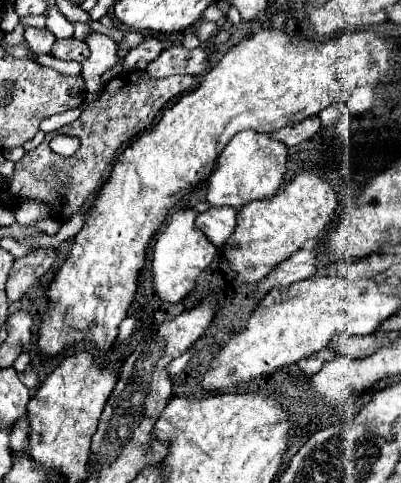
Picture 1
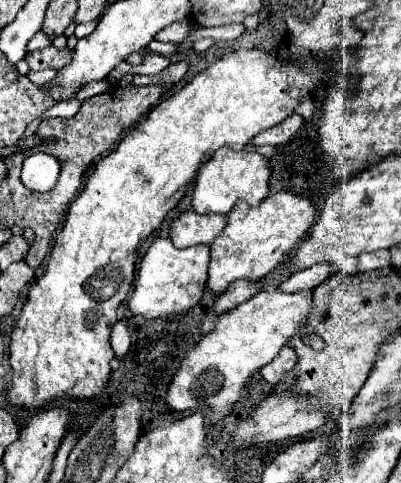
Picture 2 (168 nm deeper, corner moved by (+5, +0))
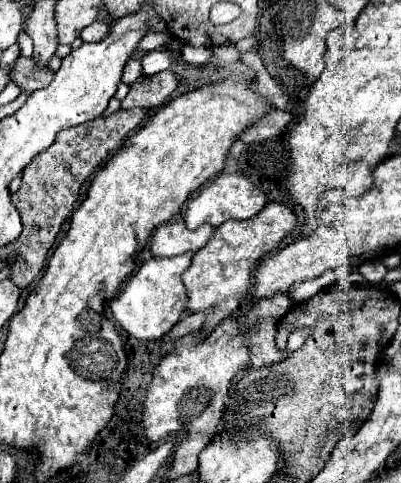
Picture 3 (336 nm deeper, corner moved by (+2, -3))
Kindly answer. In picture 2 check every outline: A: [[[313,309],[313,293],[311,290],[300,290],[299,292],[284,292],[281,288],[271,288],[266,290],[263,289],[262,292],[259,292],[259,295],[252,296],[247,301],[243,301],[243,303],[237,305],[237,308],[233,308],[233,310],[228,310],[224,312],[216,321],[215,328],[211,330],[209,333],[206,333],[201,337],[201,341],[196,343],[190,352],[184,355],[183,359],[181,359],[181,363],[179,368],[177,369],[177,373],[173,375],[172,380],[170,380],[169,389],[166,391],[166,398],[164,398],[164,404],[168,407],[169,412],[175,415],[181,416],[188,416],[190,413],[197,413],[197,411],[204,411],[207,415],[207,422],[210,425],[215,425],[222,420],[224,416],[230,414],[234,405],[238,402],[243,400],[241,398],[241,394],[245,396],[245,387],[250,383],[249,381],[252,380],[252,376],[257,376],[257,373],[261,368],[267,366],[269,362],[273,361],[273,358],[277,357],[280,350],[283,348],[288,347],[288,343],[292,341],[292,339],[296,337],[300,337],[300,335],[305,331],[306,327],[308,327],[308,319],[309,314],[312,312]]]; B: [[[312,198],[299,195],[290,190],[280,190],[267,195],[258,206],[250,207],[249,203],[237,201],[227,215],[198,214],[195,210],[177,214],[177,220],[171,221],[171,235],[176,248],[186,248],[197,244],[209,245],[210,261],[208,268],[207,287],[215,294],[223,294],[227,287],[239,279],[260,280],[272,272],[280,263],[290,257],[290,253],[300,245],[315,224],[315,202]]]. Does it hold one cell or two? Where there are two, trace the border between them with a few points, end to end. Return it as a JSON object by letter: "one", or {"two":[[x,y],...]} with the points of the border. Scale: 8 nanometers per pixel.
{"A":"one","B":{"two":[[227,215],[225,227],[209,245]]}}

